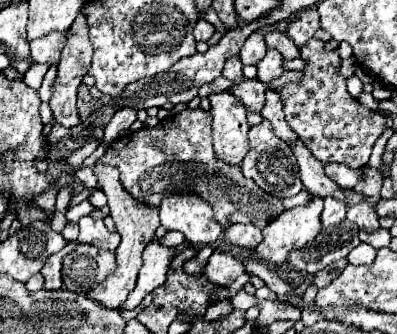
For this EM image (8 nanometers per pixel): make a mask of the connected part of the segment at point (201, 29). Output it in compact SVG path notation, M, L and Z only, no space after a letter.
M200 19L200 21L196 23L196 27L194 27L194 37L196 37L196 41L208 41L208 39L212 37L212 33L214 33L214 25L210 25L210 23L204 21L204 19Z

